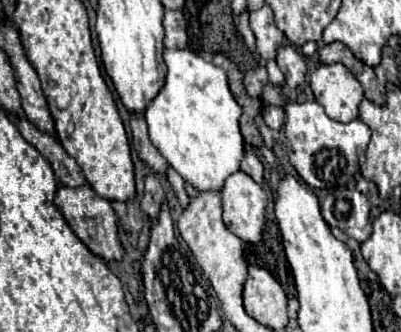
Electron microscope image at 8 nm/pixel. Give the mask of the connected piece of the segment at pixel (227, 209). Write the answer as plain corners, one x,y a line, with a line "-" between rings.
235,172
225,180
223,196
223,220
227,228
241,240
259,244
265,224
267,194
245,172

